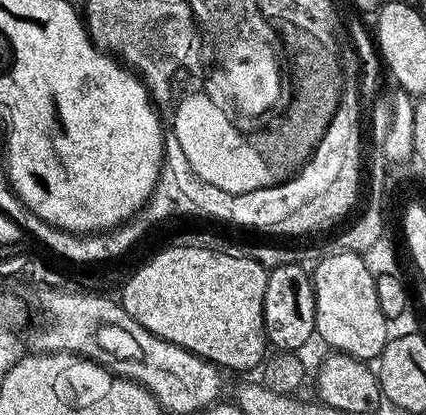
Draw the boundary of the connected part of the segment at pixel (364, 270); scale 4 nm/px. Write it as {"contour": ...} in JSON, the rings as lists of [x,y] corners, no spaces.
{"contour":[[[355,252],[329,253],[318,265],[312,268],[313,288],[315,289],[315,321],[317,322],[316,334],[321,335],[323,342],[334,352],[350,355],[362,361],[373,361],[380,356],[385,348],[386,341],[391,337],[390,320],[385,318],[383,309],[379,309],[377,296],[377,281],[374,272],[369,272],[365,259]]]}

